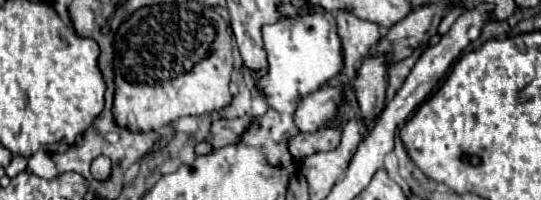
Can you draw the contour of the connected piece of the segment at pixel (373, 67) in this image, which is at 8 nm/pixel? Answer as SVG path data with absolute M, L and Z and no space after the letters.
M366 57L352 83L364 125L372 123L386 105L386 71L386 57Z

